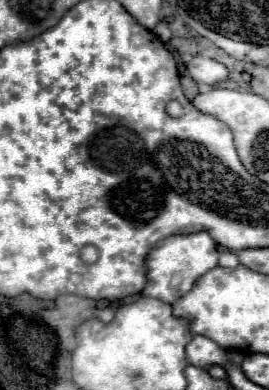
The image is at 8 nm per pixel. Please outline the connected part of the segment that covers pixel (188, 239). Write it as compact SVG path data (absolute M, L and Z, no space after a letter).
M206 231L192 233L192 235L168 237L166 241L162 241L154 249L154 253L148 259L148 273L146 273L148 287L146 287L146 293L150 297L172 303L172 299L190 291L194 281L200 279L204 273L208 273L214 267L218 267L218 251L216 251L214 239Z

